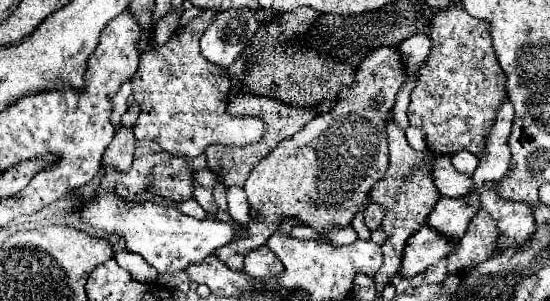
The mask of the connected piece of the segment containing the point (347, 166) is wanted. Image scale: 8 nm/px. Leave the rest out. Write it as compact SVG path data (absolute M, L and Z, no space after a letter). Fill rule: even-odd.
M377 48L371 56L367 56L357 72L353 84L345 86L331 112L315 116L303 132L297 132L291 140L283 140L277 148L269 152L267 158L259 166L253 168L245 182L245 192L249 198L249 206L257 210L255 219L251 218L248 230L245 235L219 248L219 260L231 268L231 270L243 270L243 256L247 256L249 250L265 244L269 238L269 232L275 232L283 218L297 218L301 224L307 224L309 228L317 232L325 232L327 228L337 228L337 226L349 226L363 202L367 200L369 188L383 178L387 172L387 132L383 128L387 126L387 112L395 104L395 96L405 82L405 70L401 56L397 54L397 48Z

